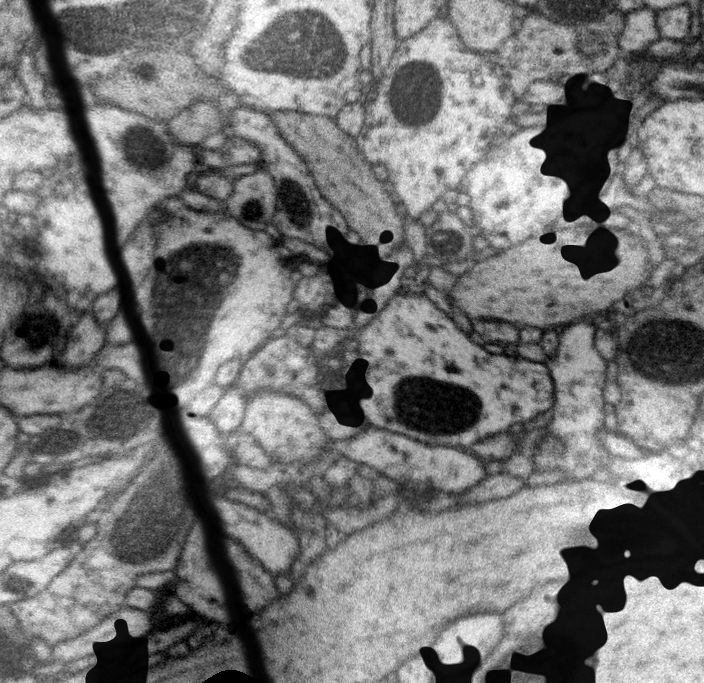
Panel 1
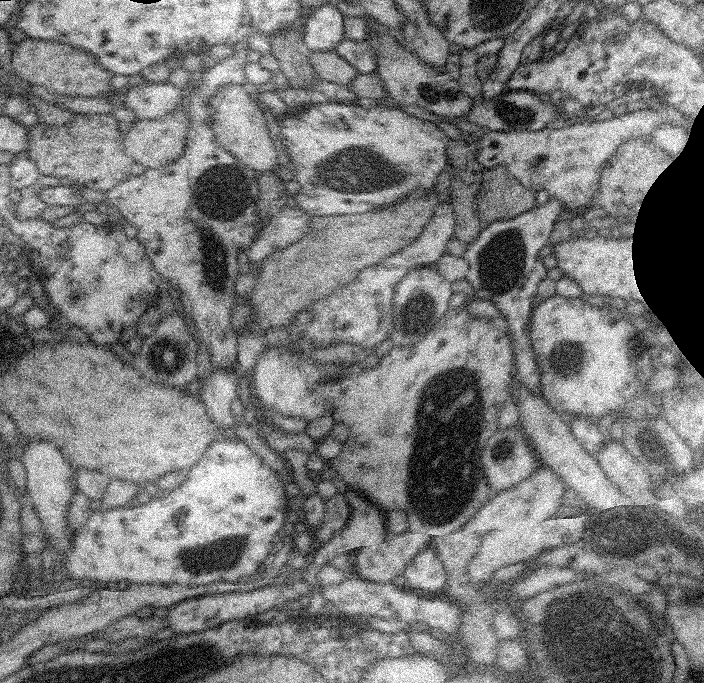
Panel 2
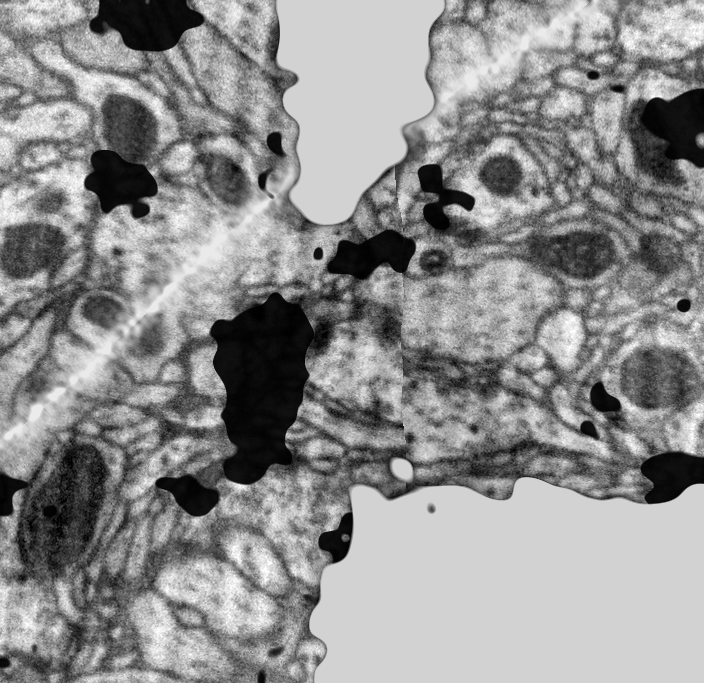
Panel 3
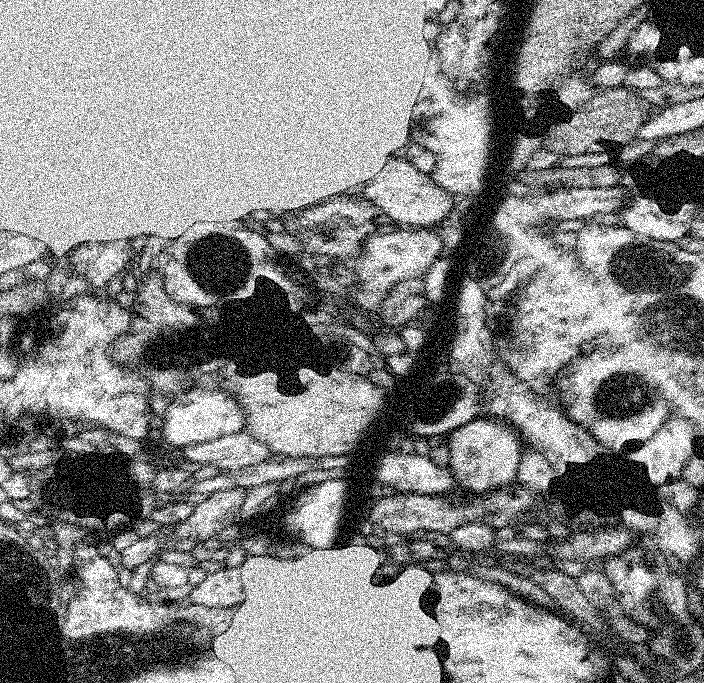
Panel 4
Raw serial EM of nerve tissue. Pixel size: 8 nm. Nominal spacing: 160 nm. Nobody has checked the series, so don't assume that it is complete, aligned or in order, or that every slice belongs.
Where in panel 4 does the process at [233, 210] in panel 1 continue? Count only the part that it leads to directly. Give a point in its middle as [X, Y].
[489, 251]

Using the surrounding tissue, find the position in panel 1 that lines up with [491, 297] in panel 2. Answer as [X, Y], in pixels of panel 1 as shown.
[166, 186]

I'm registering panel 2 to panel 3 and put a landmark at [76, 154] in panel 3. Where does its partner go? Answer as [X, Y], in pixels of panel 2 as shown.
[539, 279]

